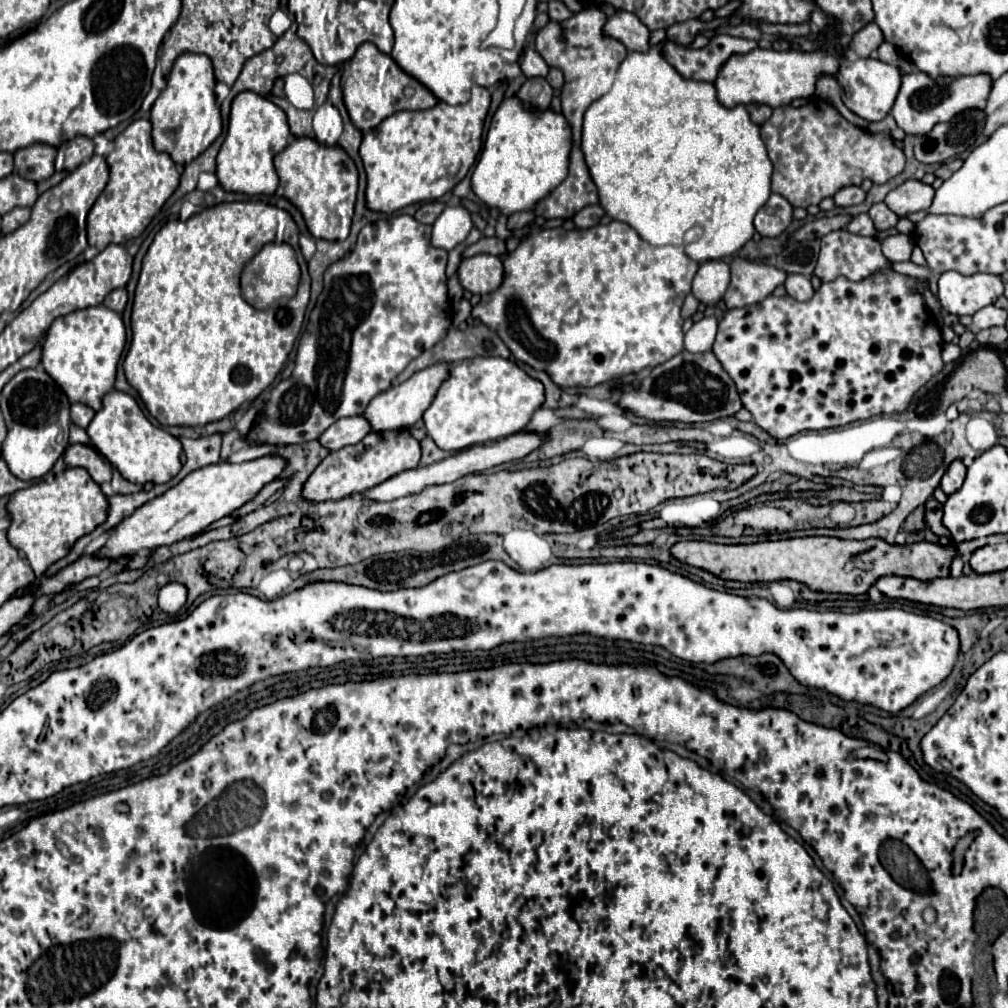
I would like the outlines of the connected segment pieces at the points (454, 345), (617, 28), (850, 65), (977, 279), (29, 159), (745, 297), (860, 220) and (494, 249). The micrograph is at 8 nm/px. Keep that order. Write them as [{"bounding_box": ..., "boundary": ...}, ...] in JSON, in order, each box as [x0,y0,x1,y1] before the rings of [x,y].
[{"bounding_box":[391,324,511,386],"boundary":[[[485,324],[471,326],[465,332],[451,328],[449,334],[445,336],[445,340],[441,340],[431,350],[423,352],[419,358],[415,358],[391,384],[393,386],[401,384],[407,378],[411,378],[411,374],[415,374],[417,370],[427,368],[429,364],[435,364],[439,360],[459,362],[459,360],[477,358],[477,356],[501,356],[501,358],[509,358],[511,352],[507,350],[505,342],[497,336],[497,332],[493,332]]]},{"bounding_box":[603,12,651,52],"boundary":[[[617,12],[615,16],[611,16],[603,28],[603,32],[619,42],[623,42],[627,46],[627,50],[635,50],[635,52],[647,52],[651,48],[649,38],[651,38],[651,30],[647,30],[647,26],[643,26],[643,22],[639,22],[639,18],[631,12]]]},{"bounding_box":[835,56,901,122],"boundary":[[[847,56],[847,58],[843,58],[841,68],[839,68],[835,78],[843,90],[845,106],[867,122],[883,120],[891,112],[893,102],[895,102],[899,88],[901,88],[899,66],[881,62],[879,58],[857,58],[857,56],[851,58],[851,56]]]},{"bounding_box":[939,272,1003,316],"boundary":[[[943,272],[939,278],[939,302],[953,316],[973,316],[979,308],[993,304],[1003,294],[1003,282],[993,274],[963,276]]]},{"bounding_box":[15,144,57,182],"boundary":[[[31,144],[27,148],[19,148],[15,152],[15,170],[27,180],[41,182],[55,172],[55,154],[57,150],[49,144]]]},{"bounding_box":[725,257,787,308],"boundary":[[[743,257],[734,259],[731,268],[731,284],[725,292],[727,308],[741,308],[757,304],[771,296],[773,290],[785,284],[787,274],[768,264],[749,261]]]},{"bounding_box":[847,214,879,236],"boundary":[[[859,214],[859,216],[855,216],[855,218],[849,222],[847,230],[849,230],[851,234],[859,234],[859,236],[875,236],[875,234],[879,232],[879,230],[875,228],[875,224],[871,222],[869,214]]]},{"bounding_box":[463,238,507,258],"boundary":[[[481,238],[479,242],[475,242],[475,244],[471,244],[465,252],[463,252],[463,256],[465,258],[471,258],[471,256],[475,256],[475,254],[493,254],[493,256],[507,256],[507,248],[505,248],[505,240],[501,240],[501,238]]]}]

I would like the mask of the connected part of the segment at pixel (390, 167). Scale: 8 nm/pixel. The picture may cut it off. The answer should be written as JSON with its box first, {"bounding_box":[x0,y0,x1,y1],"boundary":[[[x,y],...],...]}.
{"bounding_box":[359,86,491,214],"boundary":[[[473,86],[471,100],[459,106],[451,106],[445,102],[439,102],[433,108],[419,110],[419,112],[395,112],[391,118],[385,118],[377,128],[369,130],[363,136],[359,154],[365,164],[367,172],[367,206],[369,210],[393,214],[395,210],[415,204],[415,202],[427,202],[437,200],[445,192],[449,192],[453,186],[457,186],[469,172],[469,168],[475,164],[475,158],[481,150],[481,136],[483,136],[483,122],[489,112],[491,94],[483,86]]]}

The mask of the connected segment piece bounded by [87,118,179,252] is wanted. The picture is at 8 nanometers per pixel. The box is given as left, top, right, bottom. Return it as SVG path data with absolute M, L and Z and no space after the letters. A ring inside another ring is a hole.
M141 118L131 122L115 138L115 150L107 156L107 162L111 168L109 184L87 216L87 238L89 244L99 252L109 244L121 244L129 238L137 238L179 186L179 172L175 162L169 154L157 152L153 146L149 120Z

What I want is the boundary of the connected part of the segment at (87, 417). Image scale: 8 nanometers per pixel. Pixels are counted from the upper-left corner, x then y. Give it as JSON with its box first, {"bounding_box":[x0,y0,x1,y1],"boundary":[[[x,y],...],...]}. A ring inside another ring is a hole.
{"bounding_box":[71,404,95,428],"boundary":[[[73,404],[73,406],[71,406],[71,420],[73,420],[77,426],[81,426],[81,428],[87,428],[89,422],[93,420],[93,416],[95,416],[95,410],[91,410],[91,408],[85,406],[85,404]]]}

